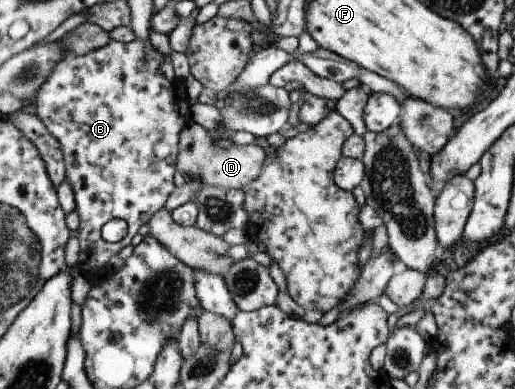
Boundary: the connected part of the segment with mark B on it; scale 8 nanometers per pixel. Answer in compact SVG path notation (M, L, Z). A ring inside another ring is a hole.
M111 40L109 45L89 53L84 56L68 56L57 67L55 71L51 73L51 77L47 79L47 83L43 83L43 89L39 91L39 99L35 103L35 113L41 118L41 121L45 123L47 129L54 135L63 148L63 153L66 159L66 180L69 185L73 187L74 194L77 203L77 213L81 218L80 230L77 233L80 244L79 263L78 265L87 273L93 274L100 272L100 270L106 270L109 266L109 261L116 255L119 255L123 251L123 247L131 245L133 237L137 235L137 231L149 223L151 219L155 217L165 207L165 203L171 193L175 191L175 181L173 181L173 175L178 170L178 155L180 150L180 142L182 141L183 130L186 129L189 119L191 119L191 107L189 107L189 101L185 99L185 87L175 83L174 80L169 79L167 75L161 73L161 65L169 62L169 57L165 57L161 54L153 45L151 41L147 40L133 40L132 42L120 42L117 40ZM111 219L123 219L128 225L128 232L126 236L118 242L107 242L101 235L101 229L103 225Z

